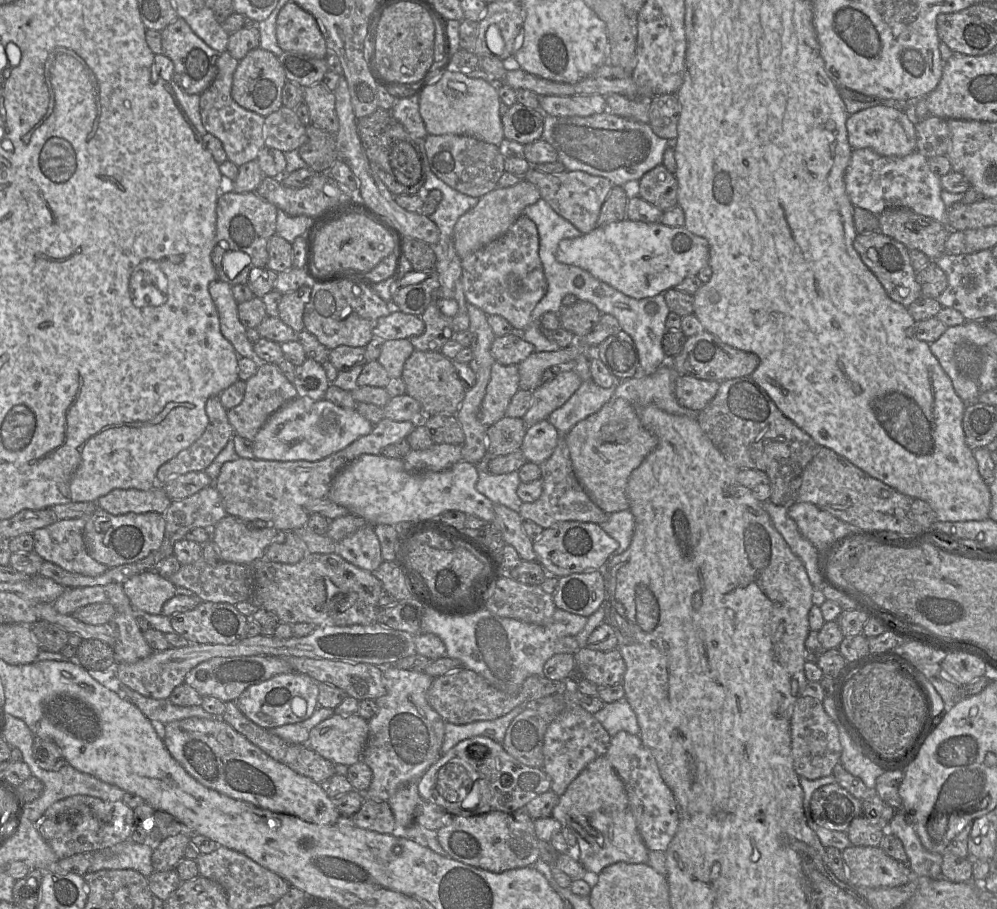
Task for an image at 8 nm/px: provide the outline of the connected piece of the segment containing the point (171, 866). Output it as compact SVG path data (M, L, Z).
M191 834L168 836L159 844L154 844L152 866L155 872L176 870L185 857L185 848L191 842Z

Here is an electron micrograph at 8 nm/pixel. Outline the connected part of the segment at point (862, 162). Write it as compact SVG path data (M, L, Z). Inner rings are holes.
M869 148L853 149L845 172L845 188L854 206L879 215L892 207L909 208L948 227L947 206L941 199L941 177L929 168L928 158L915 150L902 156L883 156Z

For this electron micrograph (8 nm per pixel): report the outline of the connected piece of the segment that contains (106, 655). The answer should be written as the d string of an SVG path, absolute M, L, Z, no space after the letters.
M84 639L77 647L80 665L88 671L103 671L115 666L111 646L98 639Z

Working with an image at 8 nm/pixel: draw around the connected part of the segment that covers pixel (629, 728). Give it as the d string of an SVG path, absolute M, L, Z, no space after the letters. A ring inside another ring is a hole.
M625 697L616 702L604 704L593 716L611 737L619 731L626 731L640 737L636 714Z

